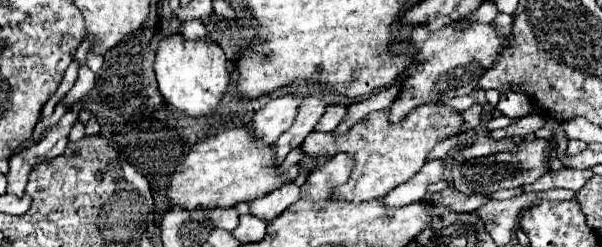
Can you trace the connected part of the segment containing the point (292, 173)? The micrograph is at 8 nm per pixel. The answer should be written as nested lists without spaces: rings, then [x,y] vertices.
[[[228,129],[214,137],[198,141],[184,163],[170,175],[166,185],[166,197],[170,209],[216,209],[216,207],[234,207],[240,201],[252,201],[264,197],[266,193],[278,189],[284,183],[290,183],[298,177],[300,165],[290,167],[286,173],[278,175],[274,161],[274,147],[258,141],[250,129]]]

